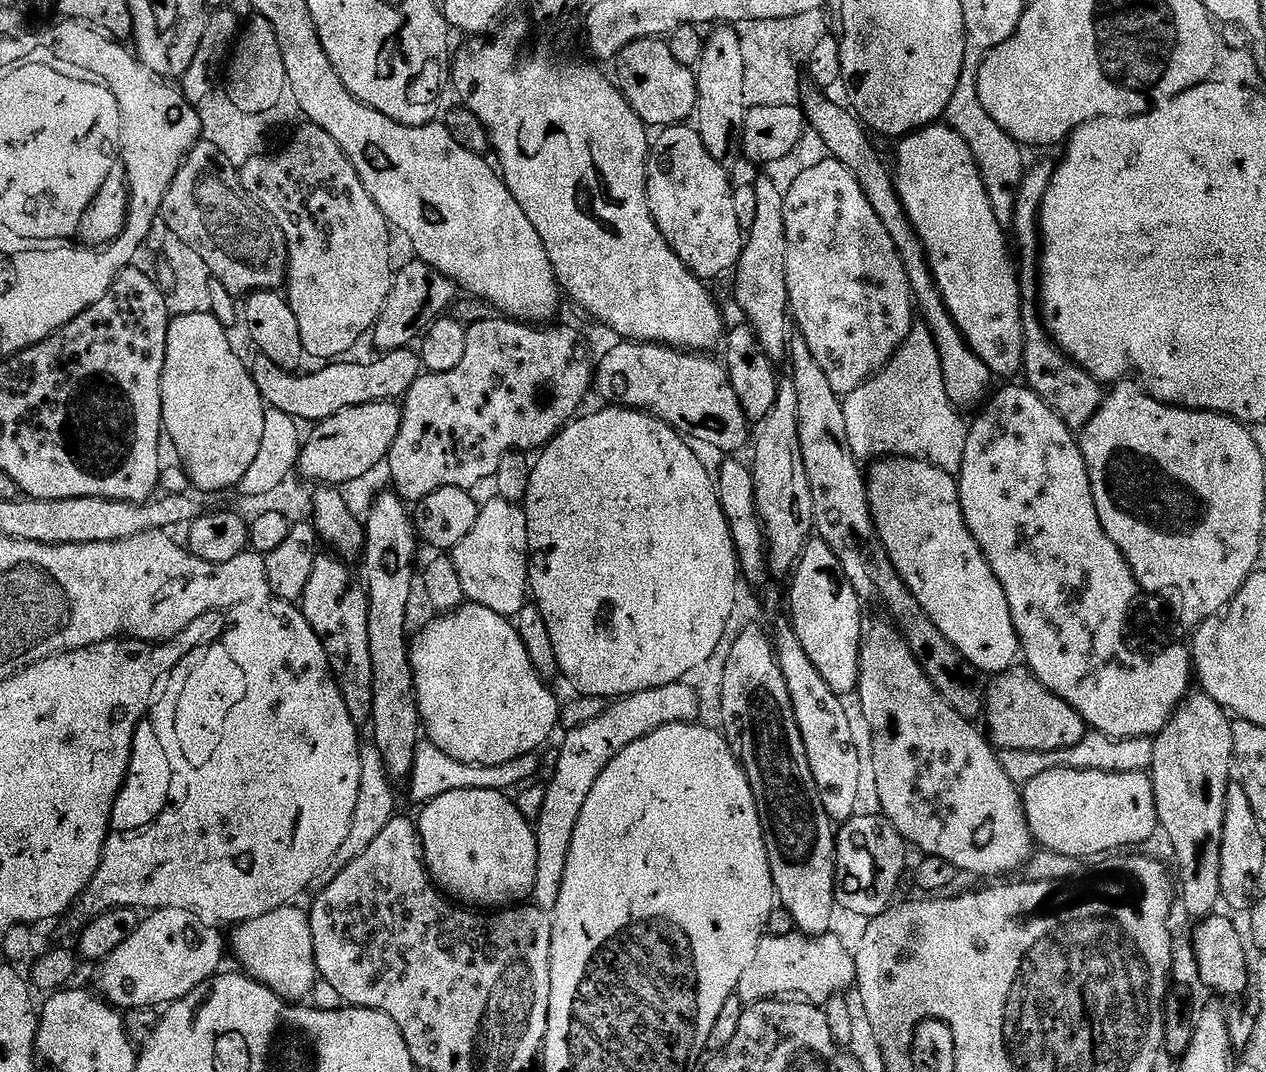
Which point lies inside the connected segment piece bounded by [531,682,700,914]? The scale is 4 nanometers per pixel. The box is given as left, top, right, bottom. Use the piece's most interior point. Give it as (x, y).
(587, 751)

